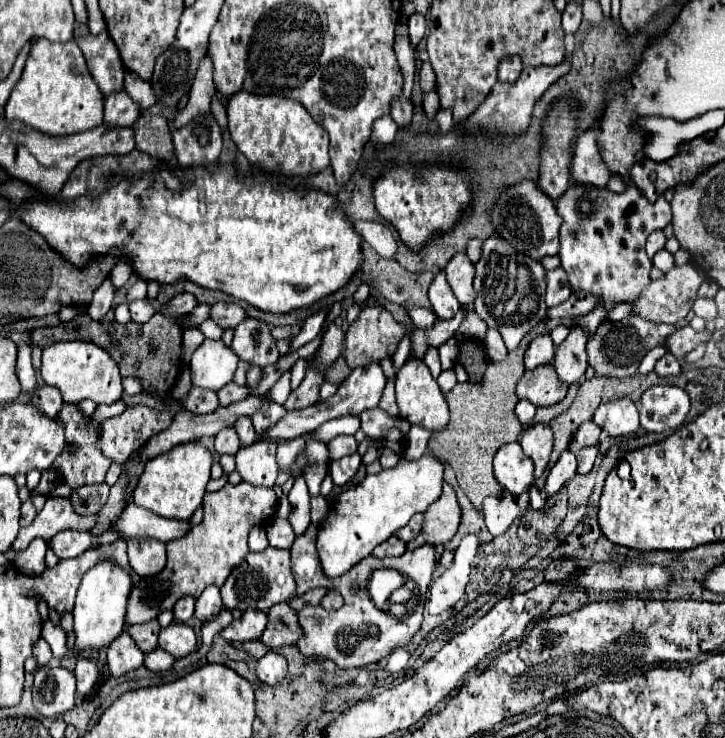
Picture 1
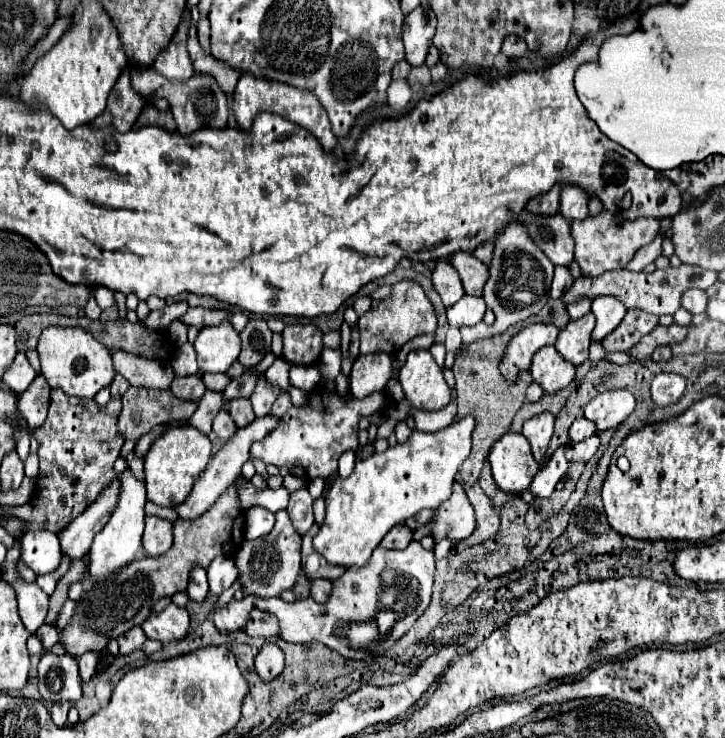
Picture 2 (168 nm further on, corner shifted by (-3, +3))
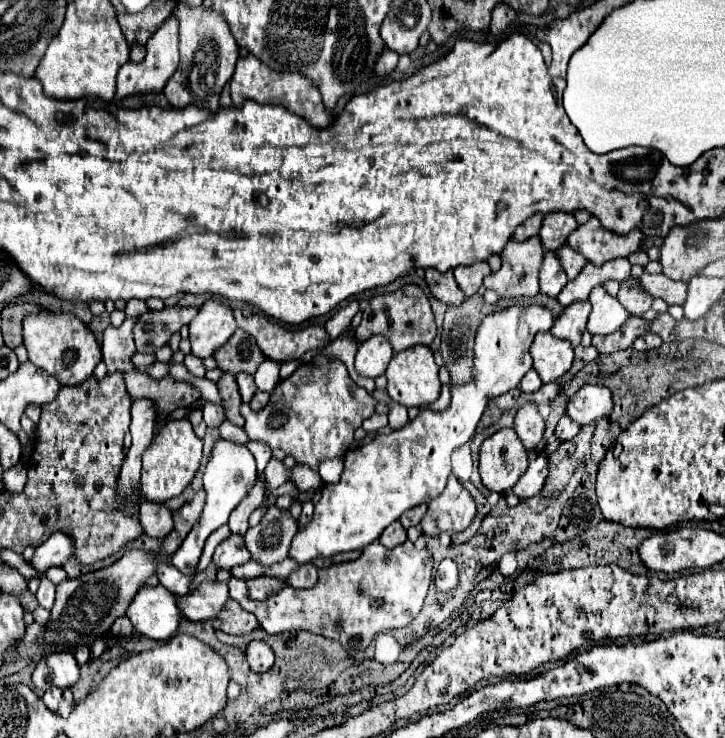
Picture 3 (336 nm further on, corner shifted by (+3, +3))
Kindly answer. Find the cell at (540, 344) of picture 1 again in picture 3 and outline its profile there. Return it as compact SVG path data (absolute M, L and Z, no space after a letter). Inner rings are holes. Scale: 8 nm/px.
M529 305L529 307L507 307L507 309L497 309L493 313L487 313L475 335L475 345L473 345L473 379L457 385L451 381L451 375L445 371L441 373L441 383L445 383L451 391L451 403L445 411L431 411L431 409L421 409L415 419L411 419L405 427L391 431L389 435L377 435L375 441L349 451L345 455L345 469L343 477L335 485L323 485L321 489L321 501L315 505L313 519L295 535L291 541L291 551L289 559L297 563L309 563L317 555L331 557L343 551L353 551L353 549L363 549L369 543L373 543L385 527L389 527L393 521L397 521L405 511L409 511L415 505L429 503L437 495L443 493L447 485L447 477L451 473L451 453L455 447L465 445L471 441L475 435L475 427L489 405L491 399L515 389L523 375L533 367L533 359L529 355L529 347L539 331L549 331L553 325L553 315L549 309L541 305Z

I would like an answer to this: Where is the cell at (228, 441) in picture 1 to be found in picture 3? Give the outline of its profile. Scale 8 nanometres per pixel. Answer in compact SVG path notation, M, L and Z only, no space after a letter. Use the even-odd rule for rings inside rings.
M203 403L203 421L207 427L219 427L225 419L225 411L221 405L215 403Z

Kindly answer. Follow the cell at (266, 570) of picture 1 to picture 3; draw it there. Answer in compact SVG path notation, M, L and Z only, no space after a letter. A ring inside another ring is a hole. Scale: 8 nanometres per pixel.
M271 505L259 525L251 527L245 535L245 545L251 551L251 559L263 565L283 561L297 529L297 519L289 513L289 509Z

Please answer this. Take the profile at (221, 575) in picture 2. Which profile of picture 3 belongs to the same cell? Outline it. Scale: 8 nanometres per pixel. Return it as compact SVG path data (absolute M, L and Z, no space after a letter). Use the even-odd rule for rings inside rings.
M229 535L223 543L217 545L215 555L213 555L213 561L215 561L215 565L219 569L221 567L231 569L231 567L241 565L241 563L245 563L249 559L251 559L251 553L245 547L243 535Z

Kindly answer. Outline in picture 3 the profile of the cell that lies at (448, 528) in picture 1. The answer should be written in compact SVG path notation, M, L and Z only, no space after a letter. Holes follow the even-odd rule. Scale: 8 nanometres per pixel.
M455 475L449 477L445 491L429 503L429 511L421 521L425 535L459 533L475 519L475 501Z

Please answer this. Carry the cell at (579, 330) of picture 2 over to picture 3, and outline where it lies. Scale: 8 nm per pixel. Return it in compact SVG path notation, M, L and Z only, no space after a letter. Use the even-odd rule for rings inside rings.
M573 301L555 319L555 323L551 327L551 335L571 341L573 347L581 345L581 335L583 335L585 327L587 327L589 311L591 311L591 303L589 301Z

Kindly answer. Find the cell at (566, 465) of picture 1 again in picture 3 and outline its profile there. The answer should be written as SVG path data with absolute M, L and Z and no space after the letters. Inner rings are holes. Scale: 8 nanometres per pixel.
M537 455L535 461L529 463L527 471L519 477L519 481L515 483L513 487L513 493L519 497L519 499L529 499L529 497L535 497L543 483L545 483L545 477L547 477L547 455Z

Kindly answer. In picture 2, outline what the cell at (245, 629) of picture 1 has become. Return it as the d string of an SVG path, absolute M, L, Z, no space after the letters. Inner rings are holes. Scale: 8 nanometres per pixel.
M247 595L243 599L233 599L227 607L219 609L213 613L213 621L217 625L217 629L221 633L237 633L237 631L243 631L245 625L249 623L249 615L251 615L251 609L255 607L253 603L253 595Z

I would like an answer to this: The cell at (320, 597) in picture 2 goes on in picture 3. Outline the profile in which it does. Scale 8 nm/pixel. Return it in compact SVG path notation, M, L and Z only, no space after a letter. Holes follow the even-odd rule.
M305 563L299 565L295 571L289 573L287 583L295 589L309 589L317 583L317 567L313 563Z

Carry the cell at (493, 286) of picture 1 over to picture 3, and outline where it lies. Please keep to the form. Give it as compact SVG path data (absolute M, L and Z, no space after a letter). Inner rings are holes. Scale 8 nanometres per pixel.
M531 237L525 243L517 243L511 239L501 251L501 269L487 275L483 285L497 291L499 297L537 295L543 255L545 251L539 237Z

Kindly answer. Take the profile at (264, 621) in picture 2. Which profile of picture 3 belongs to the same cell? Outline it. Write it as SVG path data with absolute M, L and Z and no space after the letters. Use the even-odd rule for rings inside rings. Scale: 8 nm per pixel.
M229 599L227 607L223 607L223 611L219 613L217 625L223 633L229 633L229 635L245 635L245 633L251 633L253 629L259 627L257 617L253 613L245 611L233 599Z

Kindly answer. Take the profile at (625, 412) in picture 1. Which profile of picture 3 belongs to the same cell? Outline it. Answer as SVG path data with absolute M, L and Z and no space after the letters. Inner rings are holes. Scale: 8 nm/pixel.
M603 385L581 387L575 393L575 397L567 401L567 415L579 425L589 425L601 417L607 417L611 409L613 409L611 391Z

